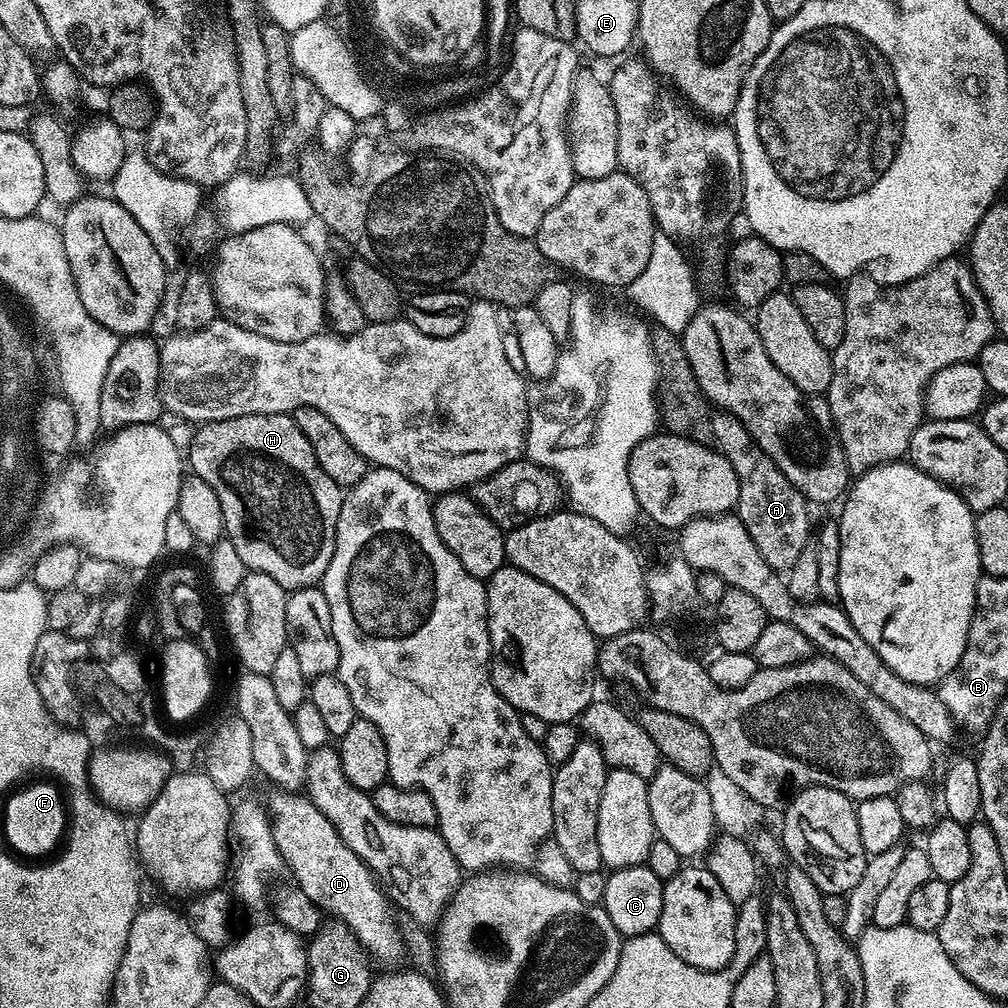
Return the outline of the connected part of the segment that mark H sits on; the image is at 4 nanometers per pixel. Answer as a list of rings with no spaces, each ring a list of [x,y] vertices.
[[[283,412],[278,414],[246,414],[238,418],[210,420],[201,423],[197,428],[200,429],[193,434],[192,445],[186,448],[186,460],[190,465],[191,475],[202,478],[202,482],[210,482],[210,486],[214,486],[214,490],[218,494],[218,502],[222,502],[226,539],[234,542],[234,550],[238,550],[238,558],[242,558],[245,569],[261,572],[274,578],[274,582],[278,582],[286,590],[319,585],[326,574],[326,566],[330,566],[330,558],[334,554],[338,514],[342,510],[344,492],[334,482],[334,478],[330,478],[330,474],[326,474],[326,470],[322,470],[322,466],[318,466],[318,458],[314,458],[314,449],[311,448],[310,442],[306,442],[306,434],[302,434],[302,430],[298,430],[295,415]]]

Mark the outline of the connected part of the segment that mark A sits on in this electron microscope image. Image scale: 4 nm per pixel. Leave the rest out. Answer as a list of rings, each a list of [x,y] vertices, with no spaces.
[[[717,411],[713,415],[712,425],[715,447],[730,462],[730,466],[734,466],[734,474],[738,474],[735,515],[739,516],[742,526],[746,526],[754,546],[758,548],[758,554],[762,554],[762,558],[776,572],[787,573],[794,562],[798,562],[798,554],[805,552],[810,544],[813,528],[812,516],[808,513],[809,501],[794,487],[790,478],[778,470],[770,454],[766,454],[766,450],[754,442],[750,430],[746,430],[738,418],[734,418],[731,413]]]

